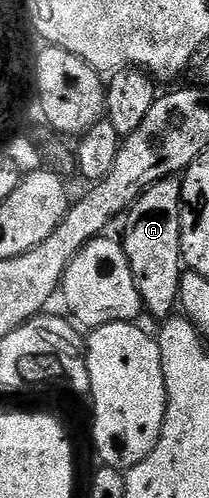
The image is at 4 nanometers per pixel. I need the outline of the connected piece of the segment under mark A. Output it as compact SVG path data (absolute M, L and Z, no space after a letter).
M169 176L148 186L148 190L144 190L144 194L140 194L138 201L129 208L125 220L126 233L120 236L120 243L124 254L128 254L128 266L132 266L132 278L136 278L136 290L140 290L142 307L155 316L155 321L161 322L178 308L180 278L184 271L180 246L181 179Z

